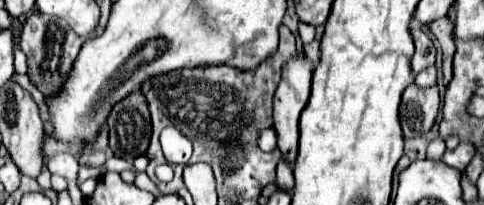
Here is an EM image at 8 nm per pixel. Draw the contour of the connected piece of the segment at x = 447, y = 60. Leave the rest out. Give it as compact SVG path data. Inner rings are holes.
M438 18L428 28L432 30L432 34L438 38L440 46L442 46L442 52L444 52L444 82L448 84L450 78L452 78L452 58L454 58L454 52L456 52L456 46L454 46L454 40L452 40L454 26L450 24L450 18Z

